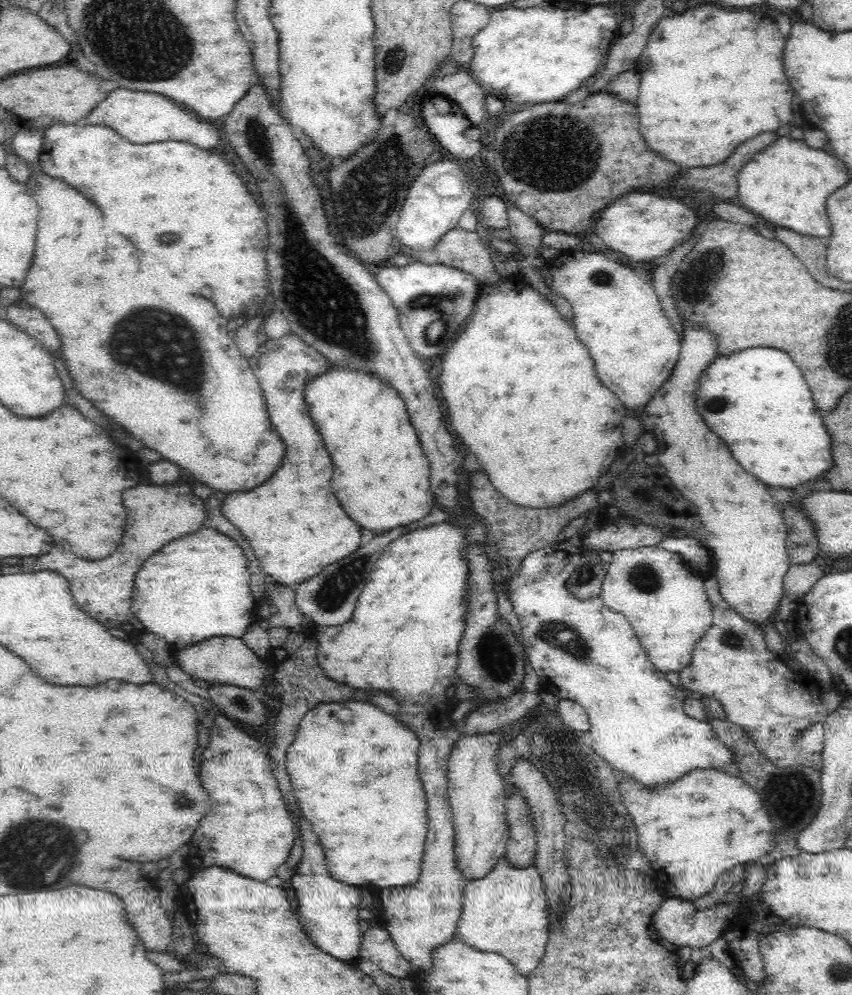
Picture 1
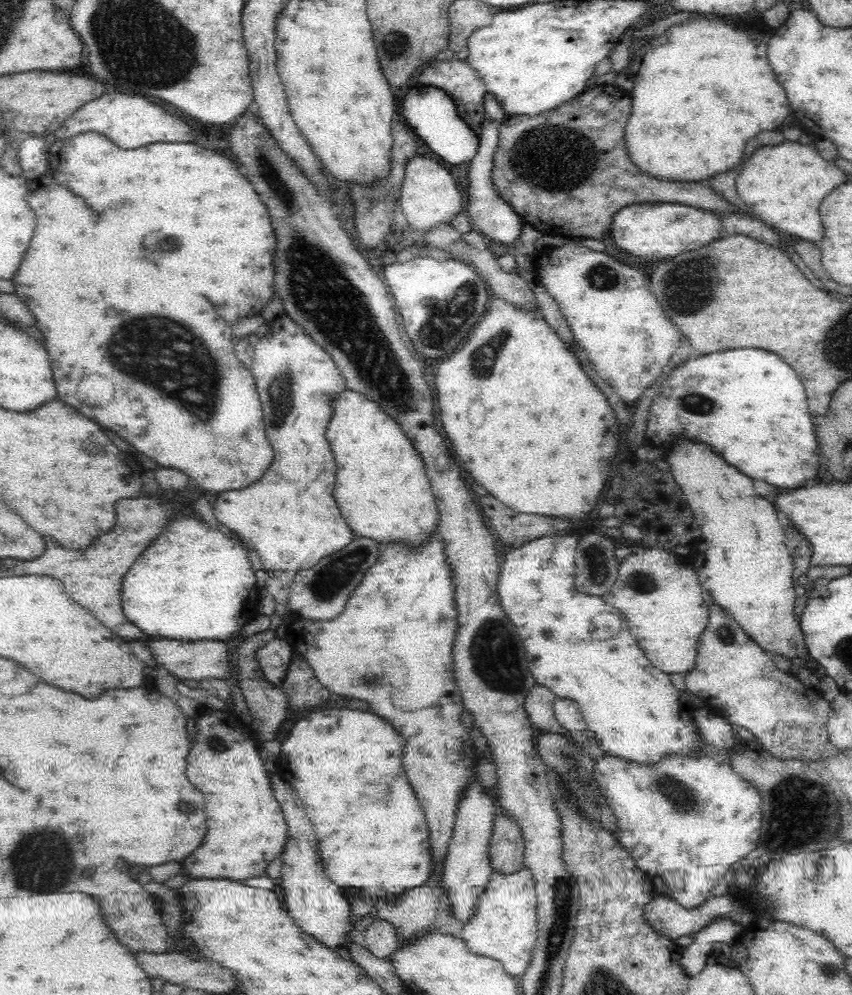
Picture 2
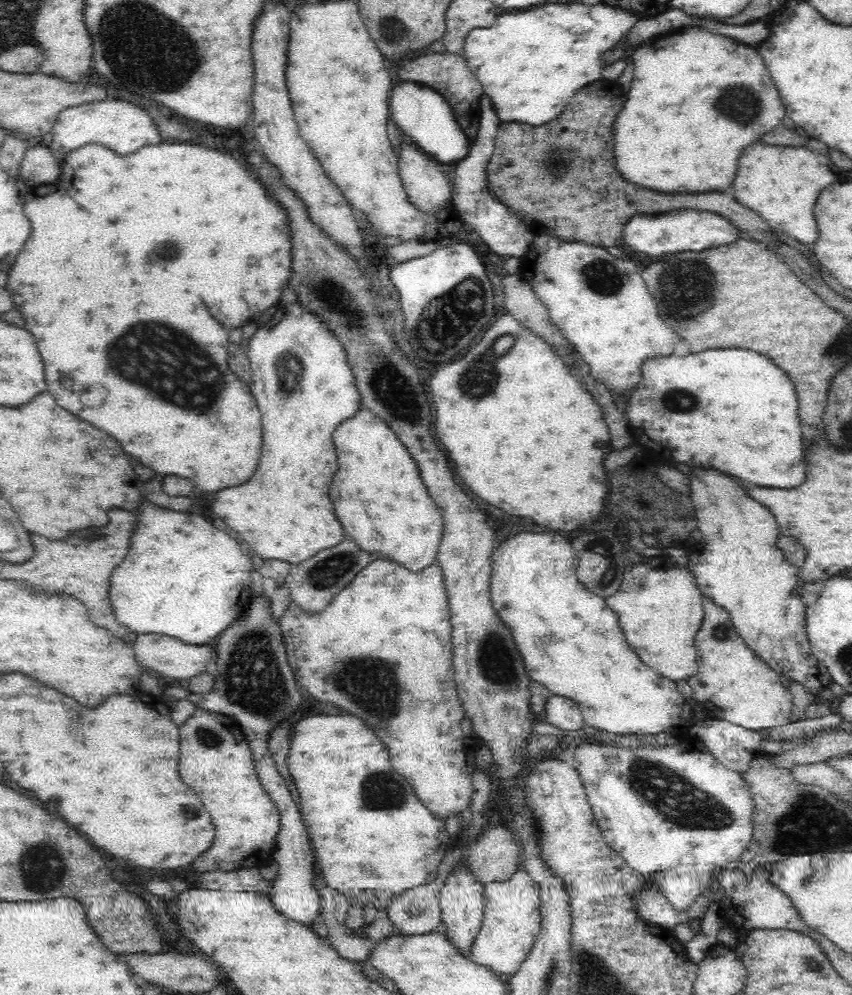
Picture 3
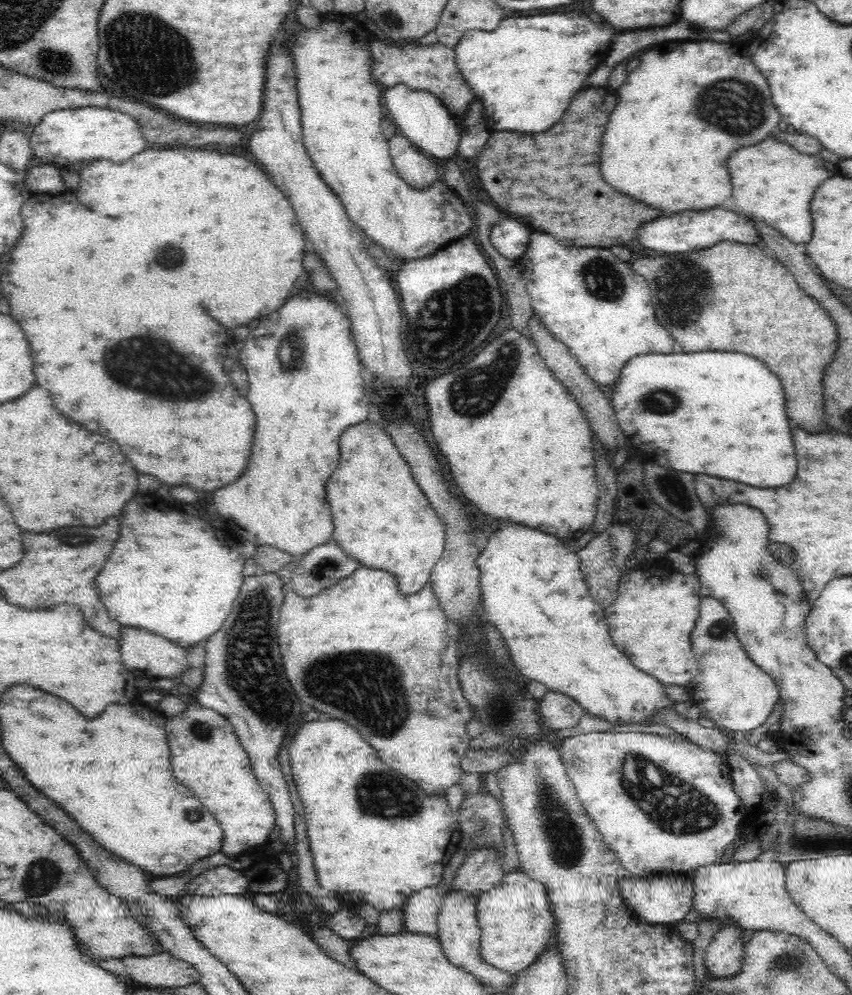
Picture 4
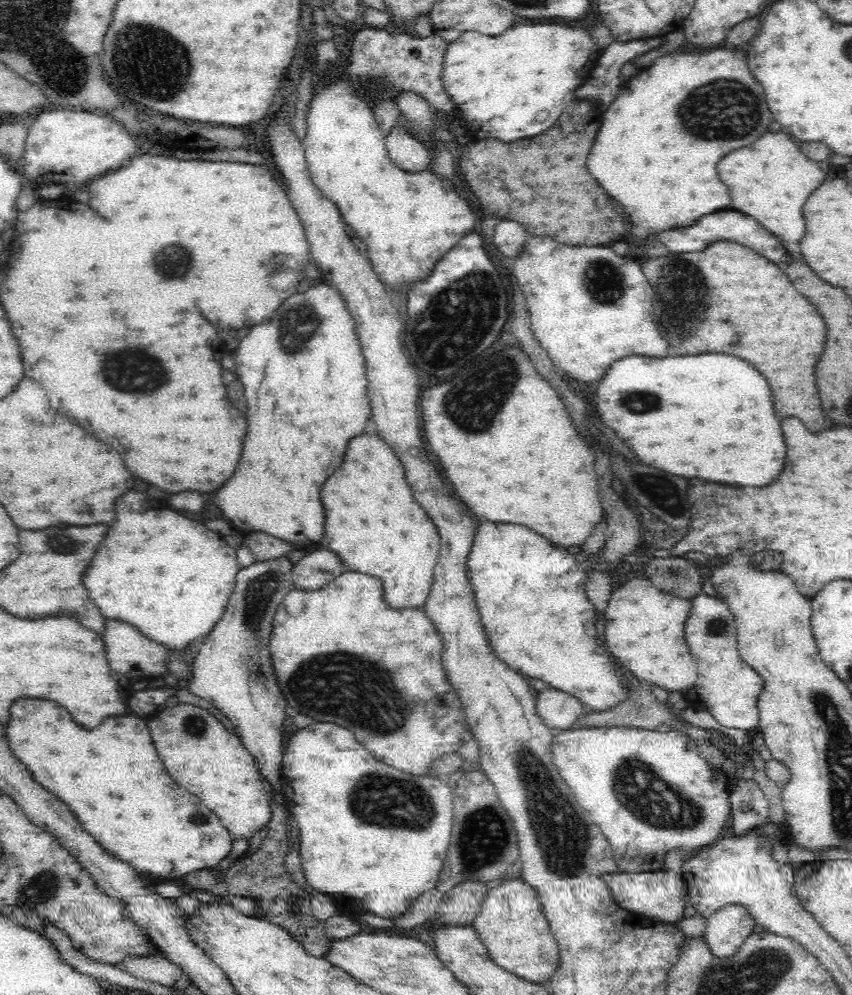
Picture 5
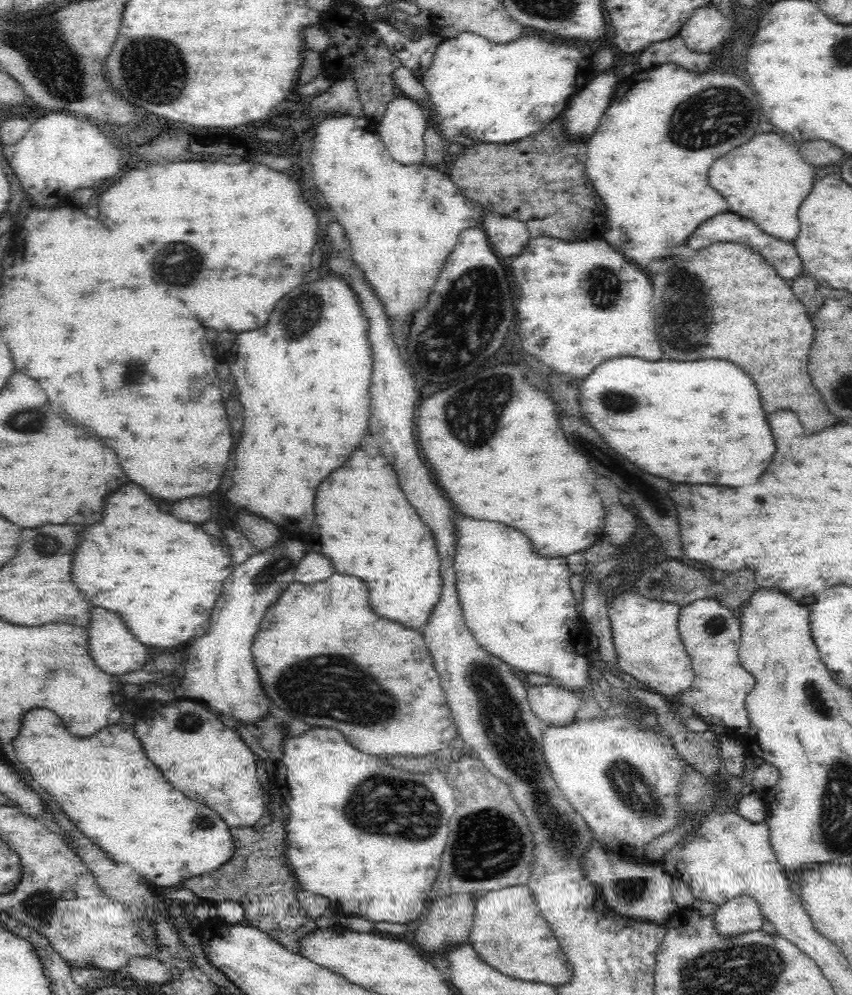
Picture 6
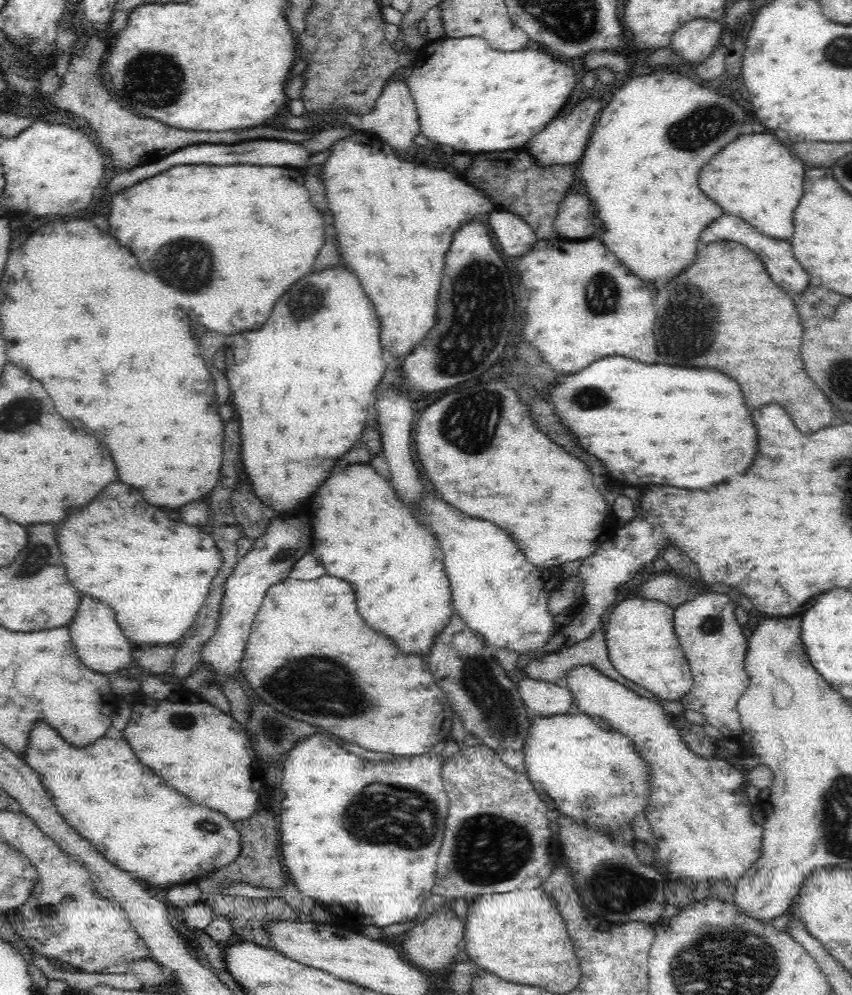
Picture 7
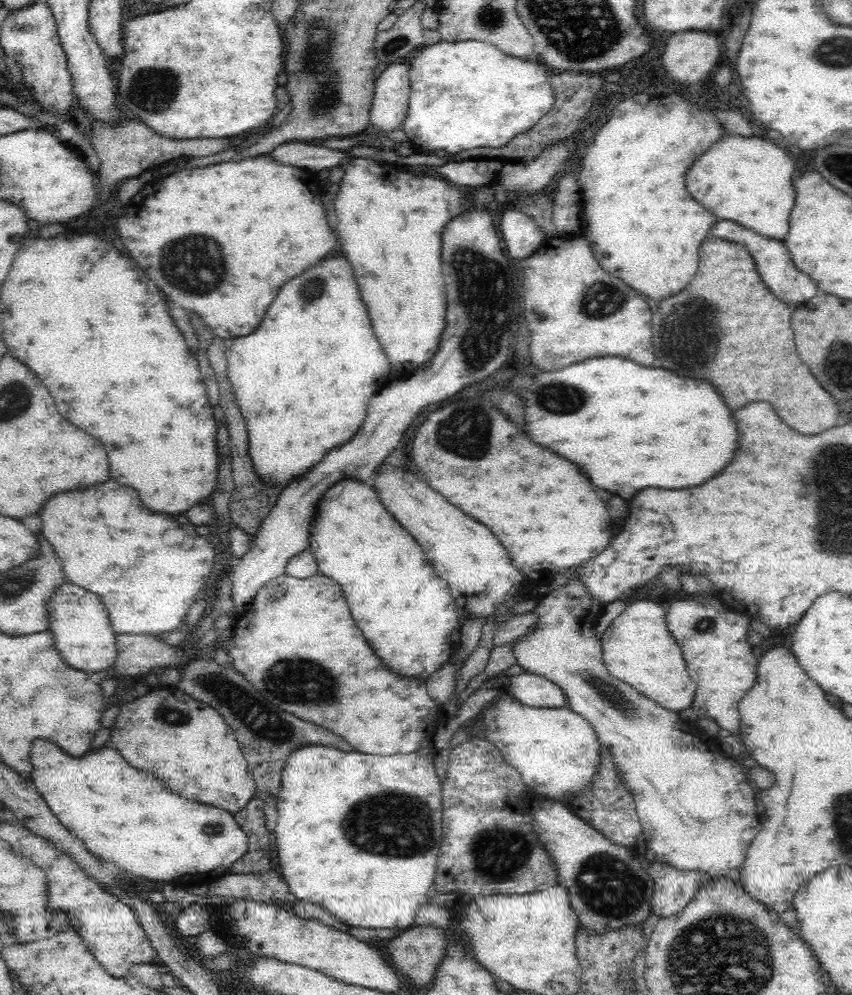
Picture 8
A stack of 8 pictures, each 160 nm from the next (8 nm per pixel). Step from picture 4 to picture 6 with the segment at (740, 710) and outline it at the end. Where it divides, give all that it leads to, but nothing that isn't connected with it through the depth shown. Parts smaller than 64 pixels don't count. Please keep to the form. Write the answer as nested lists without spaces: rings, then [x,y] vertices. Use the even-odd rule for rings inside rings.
[[[698,599],[680,611],[680,634],[696,672],[692,686],[680,694],[680,704],[690,706],[714,734],[720,730],[730,733],[749,729],[750,716],[744,702],[755,682],[752,674],[748,674],[738,662],[740,621],[720,601]]]

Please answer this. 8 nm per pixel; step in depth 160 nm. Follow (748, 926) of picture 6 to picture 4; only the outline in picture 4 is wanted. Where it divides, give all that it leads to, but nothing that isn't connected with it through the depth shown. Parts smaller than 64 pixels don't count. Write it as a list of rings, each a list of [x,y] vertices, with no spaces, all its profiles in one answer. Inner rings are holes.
[[[726,922],[722,929],[716,929],[703,956],[705,979],[730,978],[741,973],[745,959],[741,930],[736,923],[730,922]]]

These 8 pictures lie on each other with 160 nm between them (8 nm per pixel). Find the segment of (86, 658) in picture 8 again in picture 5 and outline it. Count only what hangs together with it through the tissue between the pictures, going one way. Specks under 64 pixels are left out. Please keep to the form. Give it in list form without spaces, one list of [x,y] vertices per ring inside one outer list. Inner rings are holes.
[[[108,620],[106,622],[106,630],[104,631],[104,644],[106,644],[106,654],[108,654],[108,662],[110,662],[110,666],[112,666],[112,670],[116,670],[116,672],[120,674],[126,674],[128,678],[148,678],[150,674],[158,674],[168,676],[167,664],[170,662],[170,654],[172,653],[170,648],[152,640],[150,638],[146,638],[143,634],[140,634],[139,630],[136,628],[132,628],[130,624],[124,624],[124,622],[116,622],[116,620]]]

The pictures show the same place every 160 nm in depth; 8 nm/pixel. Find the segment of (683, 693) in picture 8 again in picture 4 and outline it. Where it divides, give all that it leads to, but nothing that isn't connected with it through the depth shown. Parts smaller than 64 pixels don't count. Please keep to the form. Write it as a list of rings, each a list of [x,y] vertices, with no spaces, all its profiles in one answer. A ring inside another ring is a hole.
[[[633,570],[622,575],[619,580],[617,597],[610,606],[605,608],[608,618],[609,630],[612,640],[628,658],[632,658],[632,664],[644,672],[648,672],[665,686],[682,686],[688,684],[699,673],[698,661],[691,649],[691,634],[700,612],[700,581],[694,576],[660,576],[655,574],[646,576],[642,570]]]

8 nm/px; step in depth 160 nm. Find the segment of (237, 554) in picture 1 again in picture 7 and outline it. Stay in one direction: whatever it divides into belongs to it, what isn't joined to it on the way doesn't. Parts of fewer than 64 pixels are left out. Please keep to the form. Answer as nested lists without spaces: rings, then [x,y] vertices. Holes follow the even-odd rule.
[[[122,482],[106,486],[90,506],[72,512],[58,530],[58,544],[72,586],[106,602],[116,612],[116,620],[130,642],[151,645],[180,642],[193,630],[190,626],[223,565],[220,549],[214,542],[210,533],[204,534],[196,526],[188,526],[180,520],[170,520],[162,510],[158,510],[154,518],[154,506],[142,498],[140,490]]]

